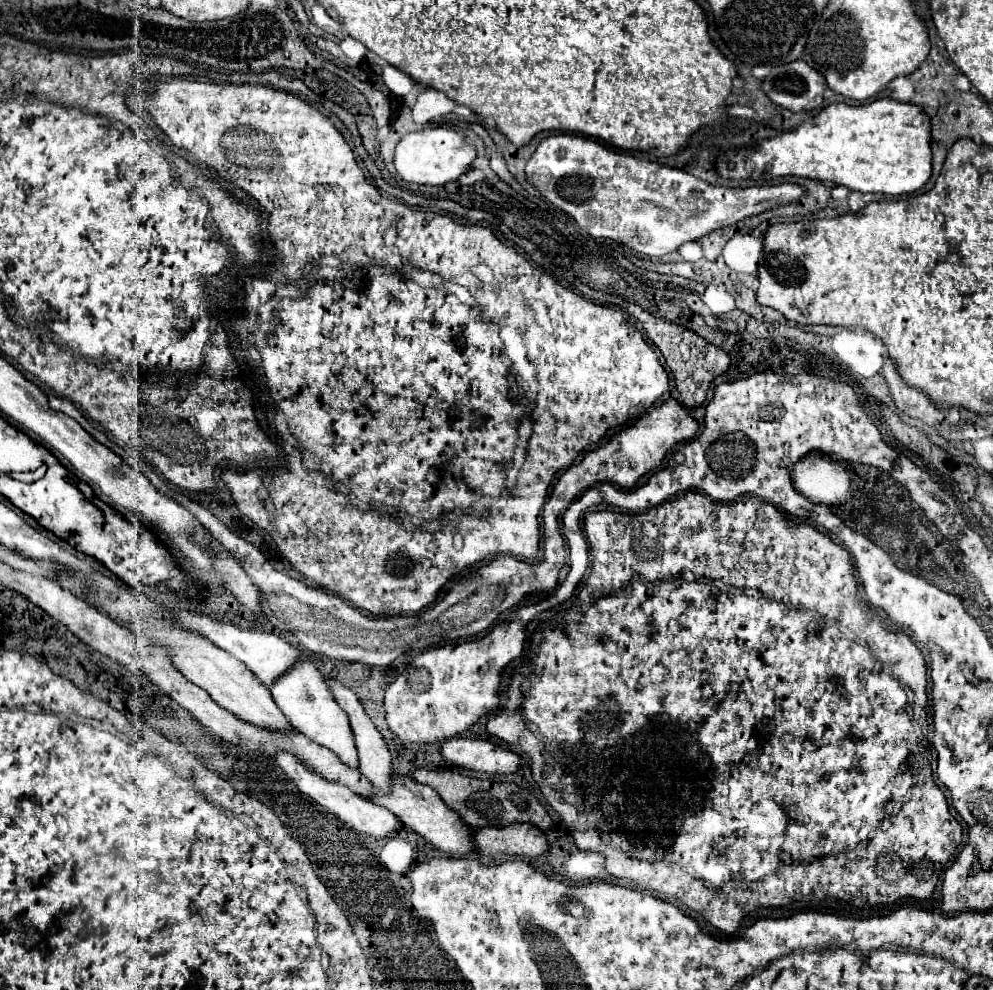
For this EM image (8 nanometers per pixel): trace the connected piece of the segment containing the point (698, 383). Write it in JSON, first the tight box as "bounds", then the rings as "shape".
{"bounds":[624,302,730,408],"shape":[[[626,302],[624,308],[642,322],[642,326],[644,326],[646,334],[650,336],[650,340],[658,346],[658,350],[666,358],[666,364],[668,364],[668,368],[672,370],[672,374],[676,378],[676,388],[680,392],[680,402],[688,408],[700,406],[706,400],[706,394],[708,394],[708,388],[710,388],[712,380],[728,370],[728,366],[730,366],[728,354],[722,348],[710,344],[708,340],[704,340],[702,336],[698,336],[696,332],[692,332],[688,328],[666,322],[662,318],[654,318],[652,314],[648,314],[638,304]]]}

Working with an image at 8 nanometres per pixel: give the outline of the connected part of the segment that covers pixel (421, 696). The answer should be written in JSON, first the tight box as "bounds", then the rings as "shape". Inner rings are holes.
{"bounds":[384,620,526,744],"shape":[[[512,620],[512,622],[500,622],[496,624],[488,634],[474,642],[458,642],[458,644],[445,644],[426,650],[418,654],[408,670],[406,678],[396,678],[384,696],[384,706],[386,706],[386,722],[390,730],[394,732],[396,738],[402,742],[412,742],[412,744],[428,744],[428,742],[444,742],[460,732],[468,730],[472,724],[480,720],[480,716],[494,712],[500,704],[498,690],[500,690],[500,680],[502,680],[502,670],[522,654],[524,650],[524,640],[526,640],[526,620]]]}

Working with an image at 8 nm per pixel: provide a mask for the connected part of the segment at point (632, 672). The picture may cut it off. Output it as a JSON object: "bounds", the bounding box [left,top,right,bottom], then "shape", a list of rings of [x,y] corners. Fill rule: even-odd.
{"bounds":[488,492,962,936],"shape":[[[686,492],[684,496],[676,498],[676,500],[670,500],[670,502],[664,502],[662,506],[656,506],[654,510],[648,510],[648,512],[642,512],[642,514],[622,514],[622,512],[612,512],[612,510],[602,510],[602,512],[588,512],[584,516],[584,530],[586,530],[586,538],[588,538],[589,553],[592,556],[592,572],[588,576],[588,580],[584,582],[584,592],[586,596],[596,596],[598,600],[594,604],[588,604],[584,606],[582,610],[580,608],[572,608],[566,616],[566,622],[562,622],[560,626],[556,626],[552,632],[548,632],[544,636],[544,642],[540,644],[540,650],[536,654],[536,660],[528,666],[528,670],[524,672],[524,676],[514,676],[512,678],[512,684],[508,686],[506,690],[506,706],[504,710],[492,714],[488,718],[488,732],[506,742],[510,748],[516,748],[516,750],[522,750],[522,754],[528,756],[530,764],[532,764],[532,776],[540,788],[540,792],[544,794],[546,802],[560,814],[560,818],[566,822],[566,826],[570,828],[570,834],[574,838],[574,844],[580,848],[580,850],[590,850],[590,852],[600,852],[604,854],[606,858],[606,870],[614,876],[614,878],[626,878],[626,880],[634,880],[636,884],[644,886],[646,890],[652,890],[656,894],[672,894],[672,896],[680,896],[680,900],[700,912],[714,928],[720,928],[727,936],[732,936],[738,929],[740,922],[750,910],[756,910],[756,908],[768,908],[770,906],[770,900],[772,900],[772,906],[784,906],[784,904],[790,904],[794,900],[824,900],[824,898],[836,898],[836,900],[842,900],[842,902],[848,902],[852,906],[852,900],[858,900],[862,898],[864,904],[890,904],[898,898],[930,898],[936,884],[938,884],[938,878],[942,874],[942,868],[946,868],[946,864],[950,862],[950,858],[954,856],[954,852],[958,850],[960,842],[962,842],[962,826],[958,824],[958,820],[950,814],[948,810],[948,802],[946,802],[946,796],[942,794],[942,790],[936,786],[934,782],[934,776],[932,776],[932,768],[929,761],[921,756],[928,756],[930,748],[932,748],[932,726],[928,728],[928,724],[924,726],[924,722],[920,722],[919,718],[922,714],[923,708],[926,706],[926,660],[922,656],[922,652],[918,650],[918,646],[902,632],[892,632],[888,630],[886,622],[882,620],[882,616],[870,608],[866,604],[866,600],[860,596],[860,590],[858,590],[858,582],[856,582],[856,576],[854,576],[854,566],[852,566],[852,560],[850,560],[850,554],[834,544],[826,534],[814,530],[812,526],[808,524],[798,524],[798,522],[790,522],[788,518],[784,518],[782,512],[778,512],[772,504],[766,504],[758,498],[746,498],[744,502],[730,502],[730,504],[720,504],[720,502],[714,502],[710,500],[708,496],[700,494],[700,492]],[[684,570],[690,570],[696,578],[704,578],[704,580],[722,580],[724,584],[728,586],[736,586],[736,588],[742,588],[744,592],[738,592],[738,590],[732,590],[732,588],[724,588],[720,590],[716,584],[710,584],[710,582],[704,582],[704,580],[694,580],[694,582],[688,582],[684,578],[674,578],[674,576],[680,576]],[[638,574],[640,580],[648,580],[648,582],[630,582],[632,576]],[[908,690],[918,696],[918,720],[914,718],[914,704],[910,704],[908,700]],[[882,814],[889,814],[883,822],[878,822],[878,818],[882,818]],[[708,846],[710,846],[710,876],[706,874],[704,882],[702,882],[702,876],[704,872],[708,870]],[[774,884],[784,884],[782,886],[786,890],[786,894],[782,894],[780,898],[780,886],[774,886]]]}

